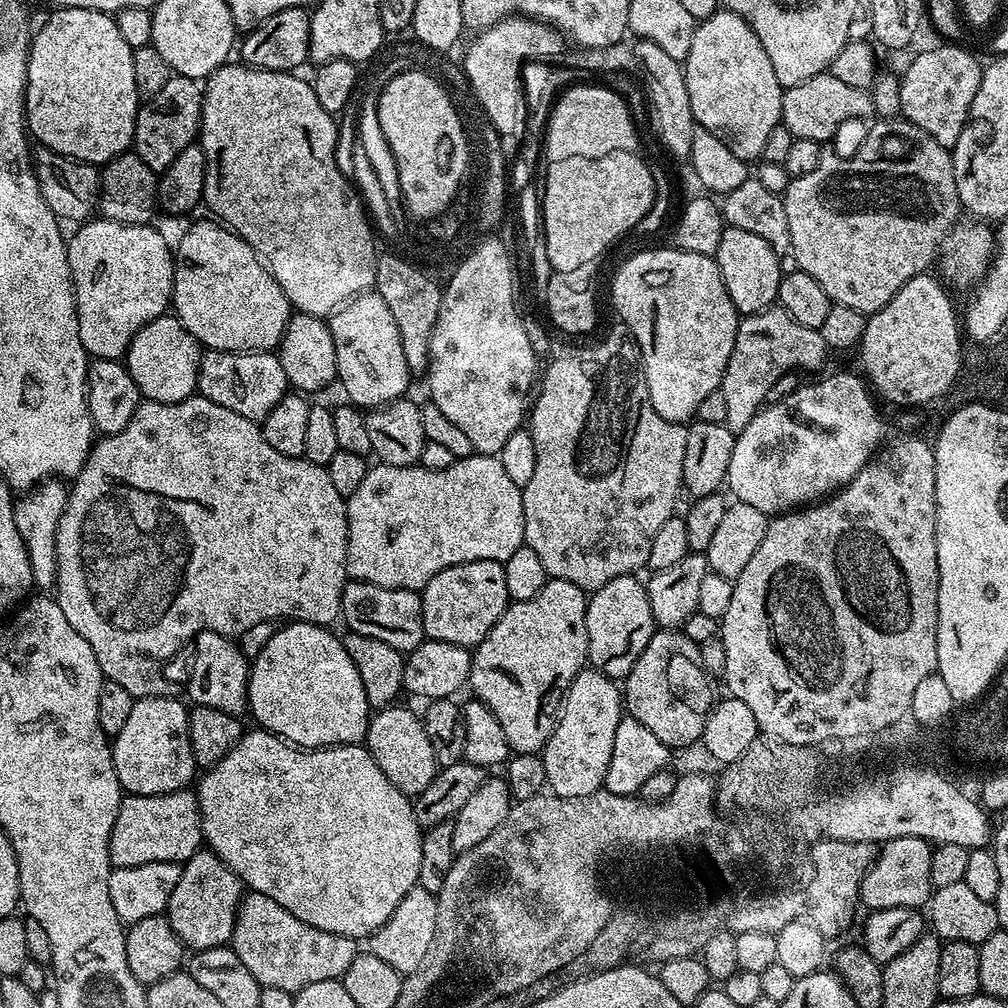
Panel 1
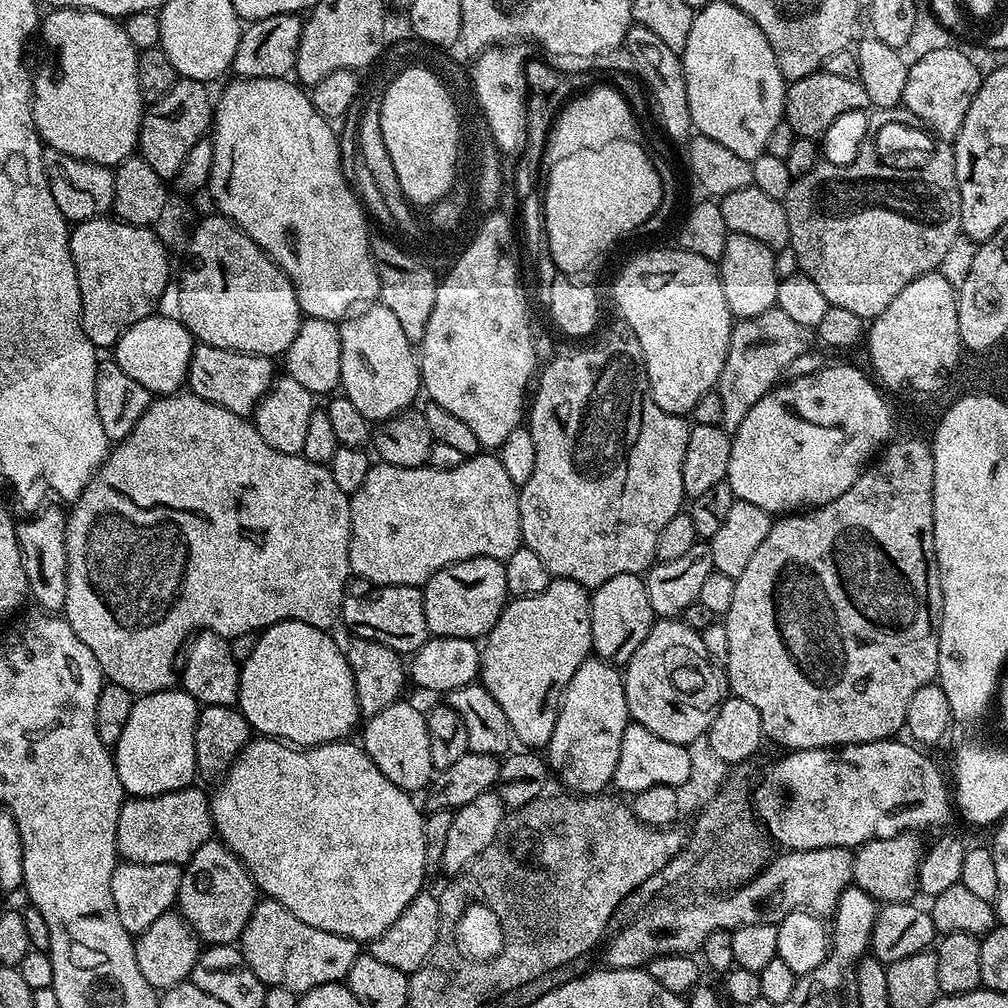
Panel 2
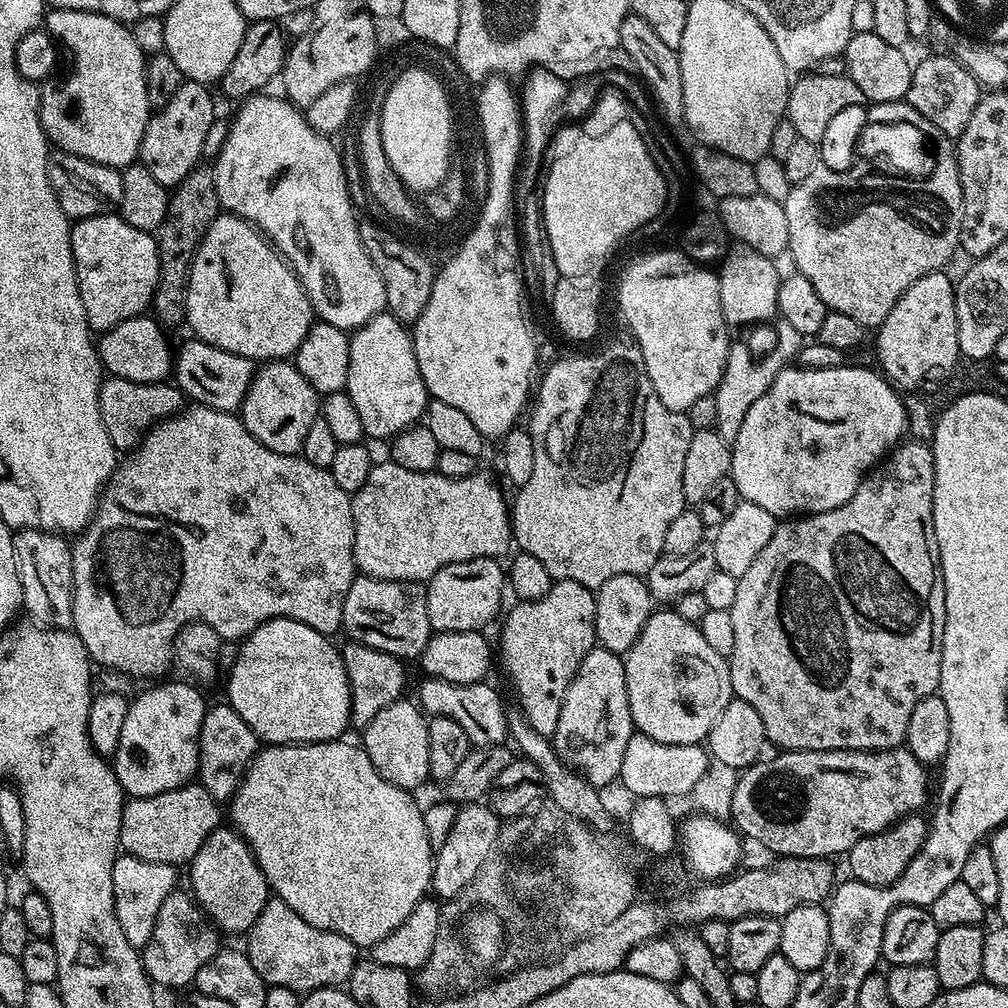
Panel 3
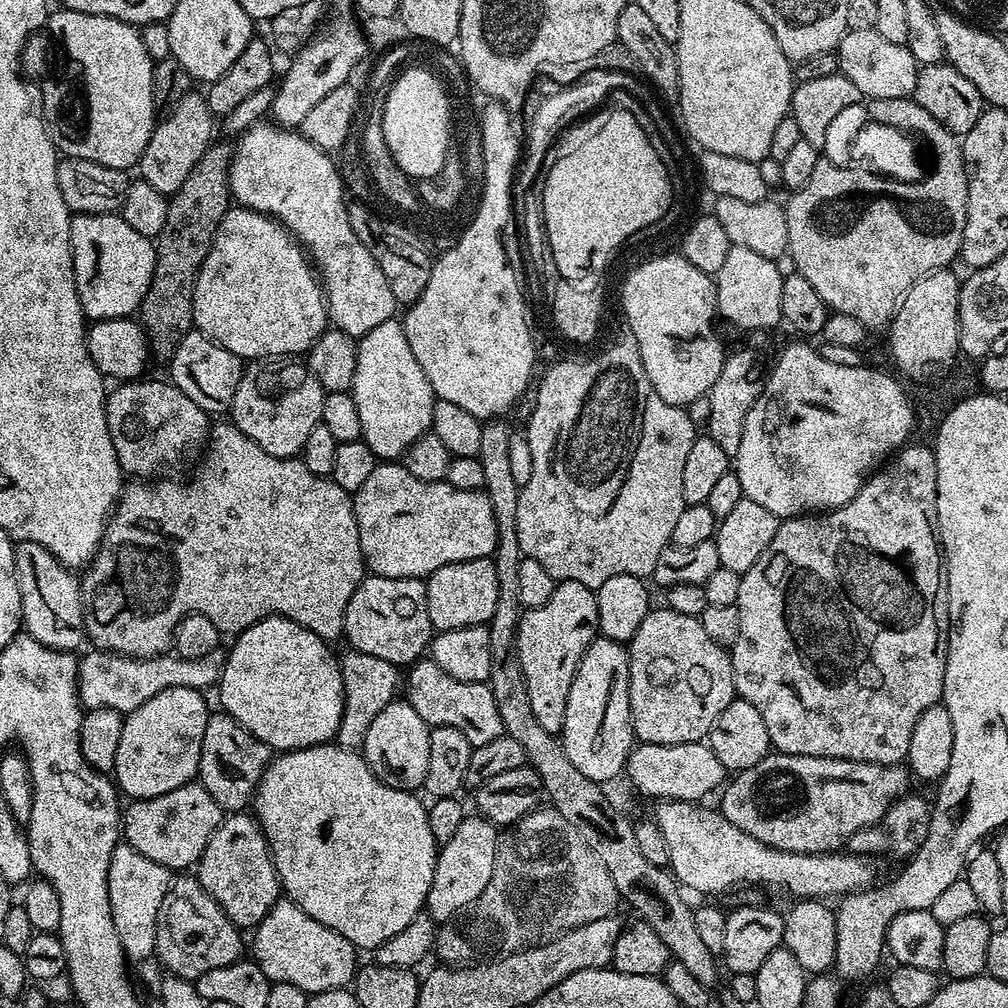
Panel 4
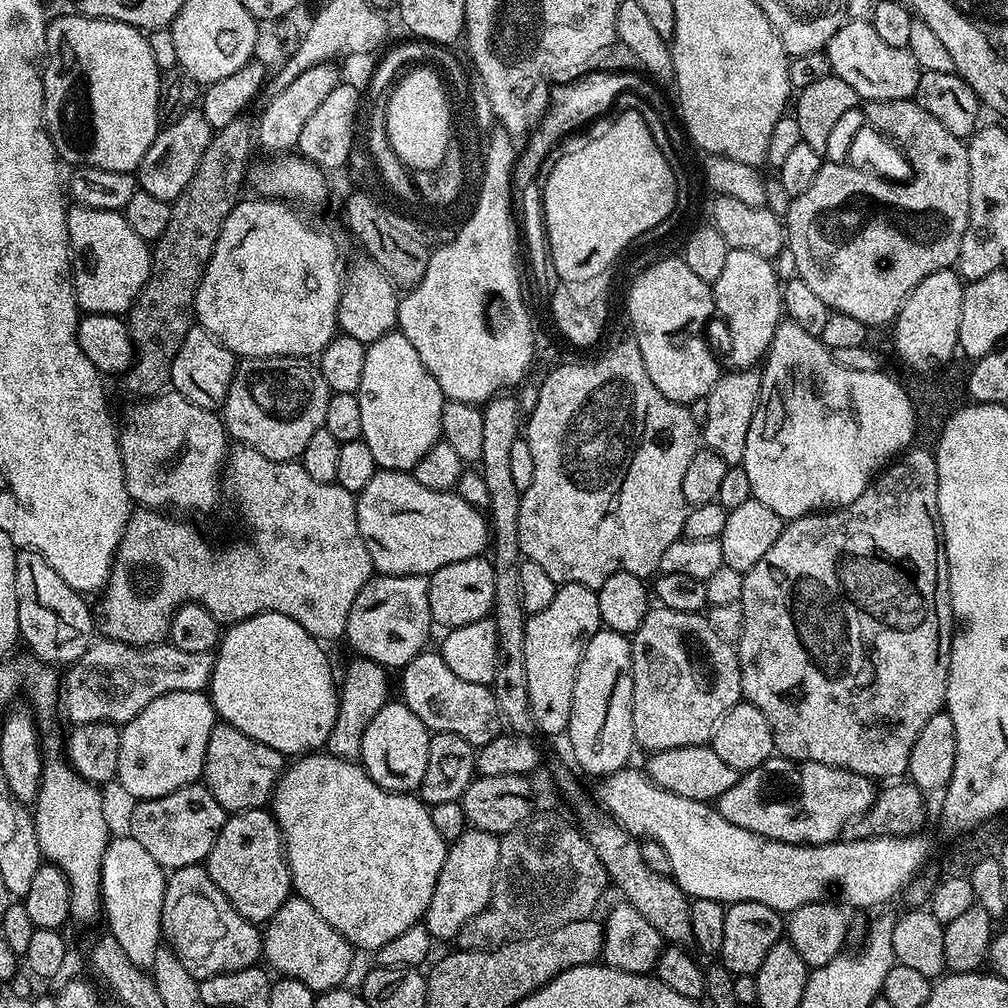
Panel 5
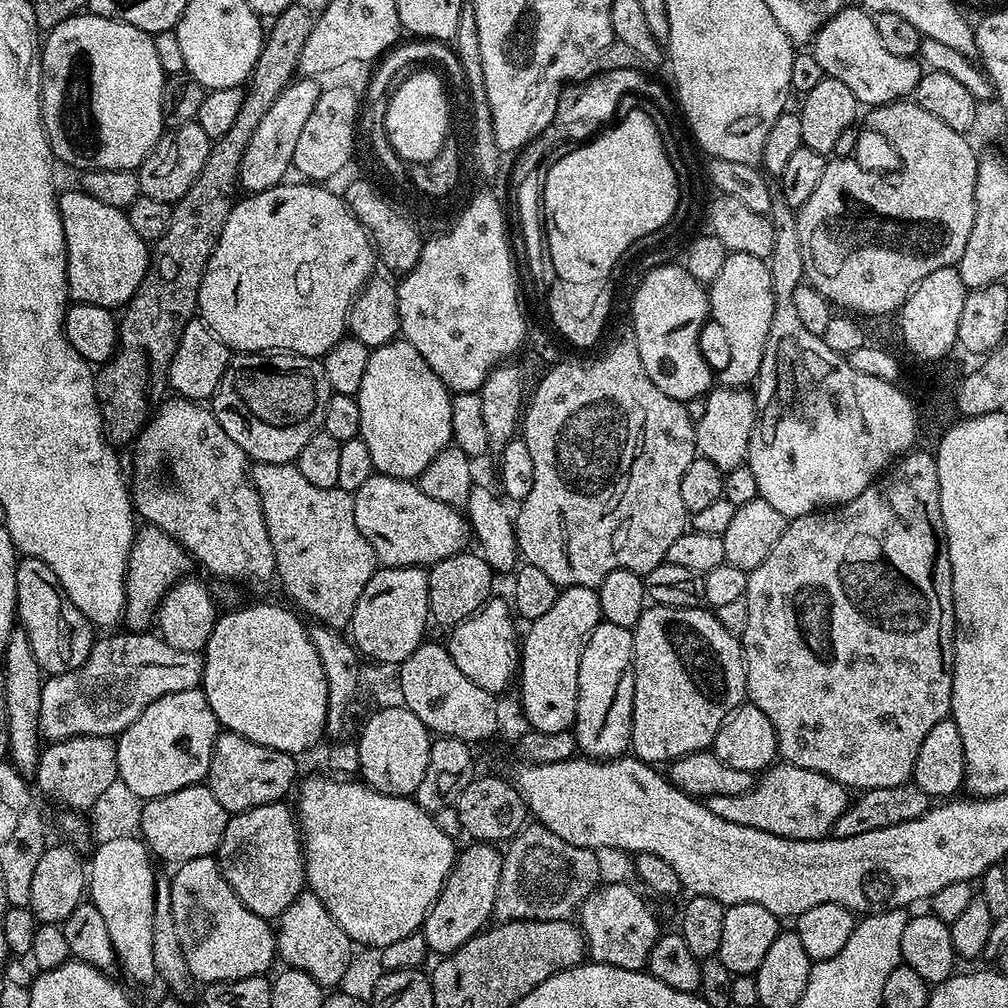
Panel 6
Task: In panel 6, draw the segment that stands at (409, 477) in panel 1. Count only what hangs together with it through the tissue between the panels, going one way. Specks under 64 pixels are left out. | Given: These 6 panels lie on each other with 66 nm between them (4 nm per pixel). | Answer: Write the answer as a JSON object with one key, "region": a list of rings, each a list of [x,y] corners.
{"region":[[[373,474],[356,491],[352,501],[354,522],[358,522],[358,530],[362,530],[362,538],[370,542],[370,546],[376,551],[377,561],[385,568],[424,568],[442,562],[469,547],[470,527],[465,513],[461,509],[446,506],[446,502],[437,502],[427,494],[422,494],[419,483]]]}

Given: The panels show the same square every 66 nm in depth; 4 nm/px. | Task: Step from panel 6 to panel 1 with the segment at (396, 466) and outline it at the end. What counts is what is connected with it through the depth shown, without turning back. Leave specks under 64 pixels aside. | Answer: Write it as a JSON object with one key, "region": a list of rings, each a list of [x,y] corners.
{"region":[[[369,290],[353,299],[351,303],[347,306],[341,307],[339,311],[335,313],[327,321],[328,329],[332,332],[332,337],[334,337],[334,354],[338,354],[338,366],[336,367],[336,378],[339,387],[344,387],[344,392],[349,401],[355,407],[361,410],[379,410],[389,404],[394,400],[399,400],[405,395],[404,392],[408,388],[408,379],[410,379],[410,373],[408,367],[406,366],[406,357],[402,354],[402,338],[398,338],[398,322],[394,322],[394,314],[390,314],[390,306],[386,306],[386,302],[382,302],[382,298],[375,290]]]}

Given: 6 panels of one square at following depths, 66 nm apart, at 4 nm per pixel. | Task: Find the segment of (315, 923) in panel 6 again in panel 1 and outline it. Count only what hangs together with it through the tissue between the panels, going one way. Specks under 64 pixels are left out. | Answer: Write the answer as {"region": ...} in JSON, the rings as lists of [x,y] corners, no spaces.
{"region":[[[253,891],[240,901],[230,941],[230,947],[242,958],[246,970],[250,970],[263,987],[278,986],[278,990],[293,994],[314,982],[340,980],[358,954],[356,944],[351,936],[330,934],[294,918],[294,914],[278,906],[274,898]]]}

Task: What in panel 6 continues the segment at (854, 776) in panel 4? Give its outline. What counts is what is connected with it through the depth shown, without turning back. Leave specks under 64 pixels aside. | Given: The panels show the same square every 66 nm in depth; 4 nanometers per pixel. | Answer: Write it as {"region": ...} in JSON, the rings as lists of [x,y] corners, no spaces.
{"region":[[[776,762],[753,783],[750,790],[742,794],[710,796],[706,803],[710,814],[726,818],[726,822],[738,822],[738,826],[750,826],[791,840],[822,840],[831,833],[834,822],[838,822],[848,808],[850,792],[826,774],[787,762]]]}

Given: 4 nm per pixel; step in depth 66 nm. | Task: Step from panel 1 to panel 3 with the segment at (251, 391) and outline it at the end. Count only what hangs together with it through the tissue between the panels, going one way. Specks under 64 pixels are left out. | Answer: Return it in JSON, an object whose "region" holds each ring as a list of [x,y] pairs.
{"region":[[[188,338],[174,356],[174,383],[189,401],[219,412],[235,413],[244,403],[252,384],[254,362],[245,356],[230,354],[205,340]]]}

